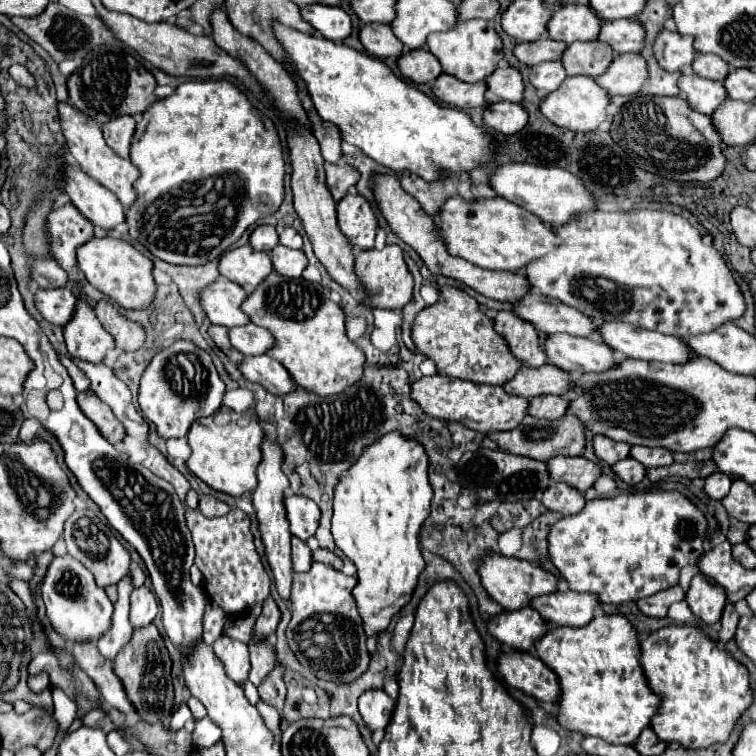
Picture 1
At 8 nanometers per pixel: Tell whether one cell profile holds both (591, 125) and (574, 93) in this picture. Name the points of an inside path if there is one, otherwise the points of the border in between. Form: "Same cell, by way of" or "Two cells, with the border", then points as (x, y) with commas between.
Same cell, by way of (587, 109)

